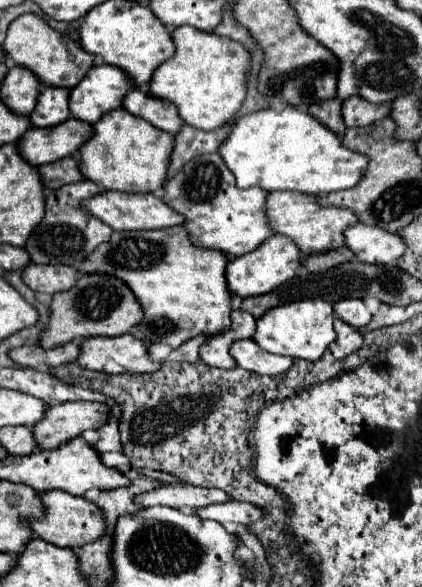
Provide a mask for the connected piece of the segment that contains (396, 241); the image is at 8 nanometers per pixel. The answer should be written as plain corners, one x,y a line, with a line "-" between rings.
362,222
344,230
344,242
354,256
366,264
392,264
404,254
400,236
374,226
364,226

